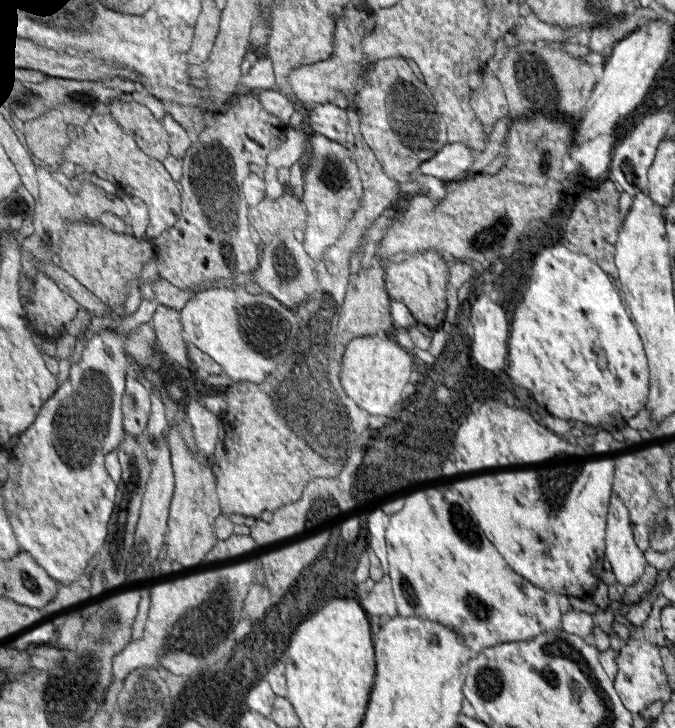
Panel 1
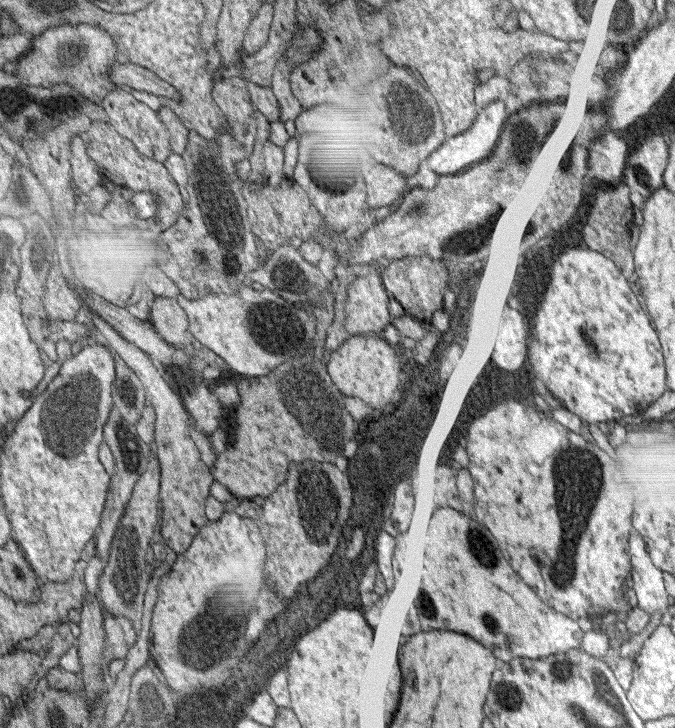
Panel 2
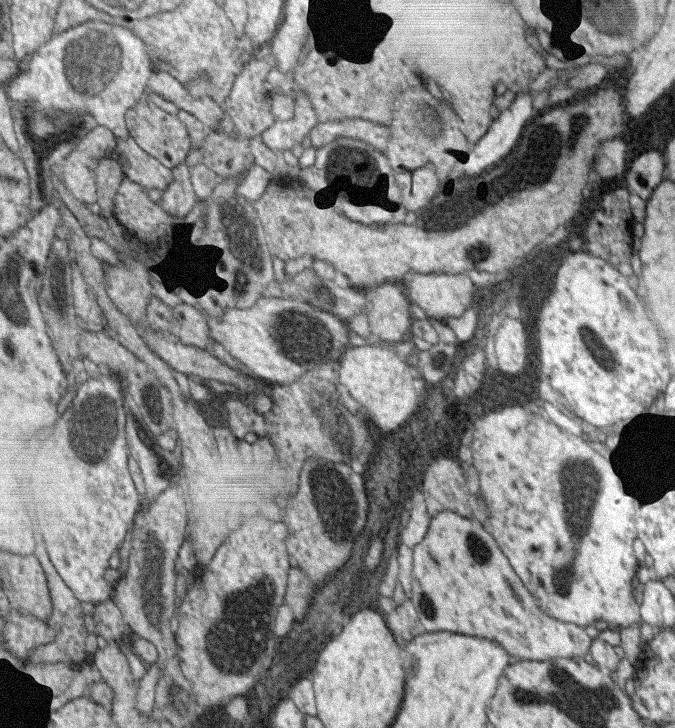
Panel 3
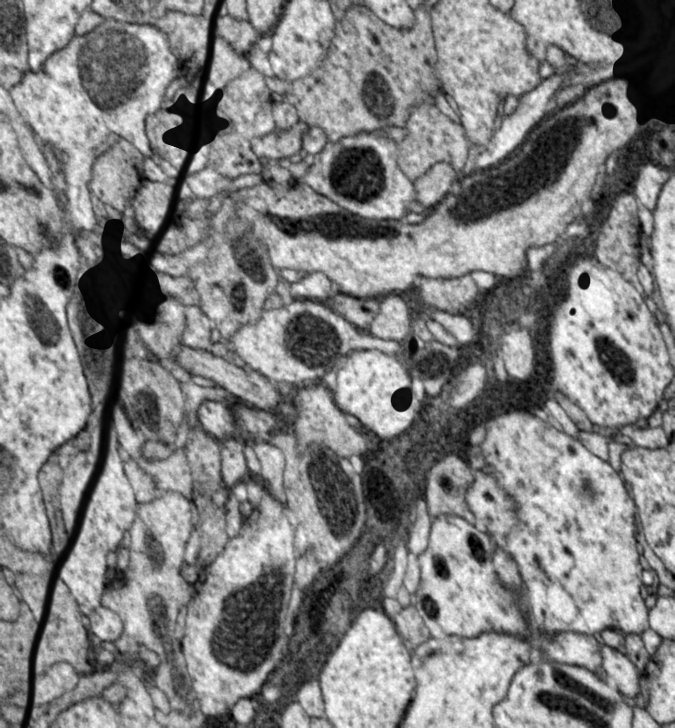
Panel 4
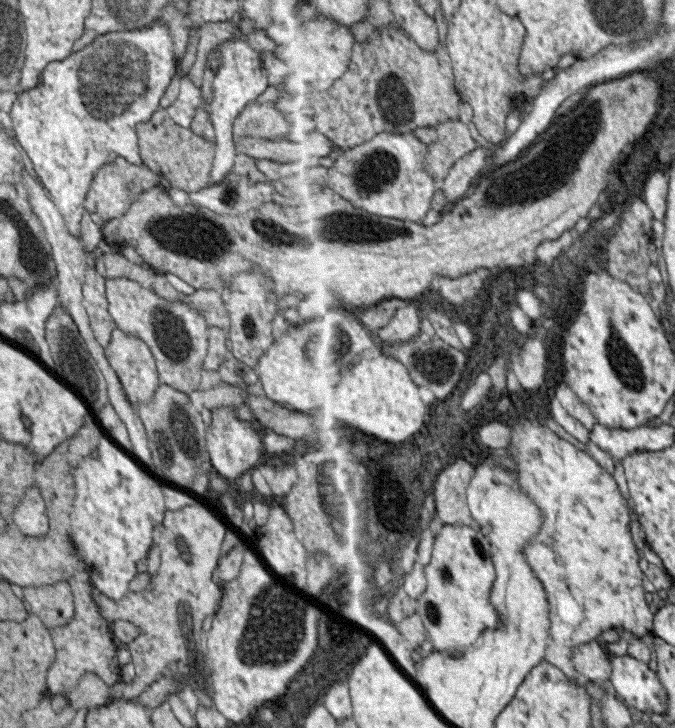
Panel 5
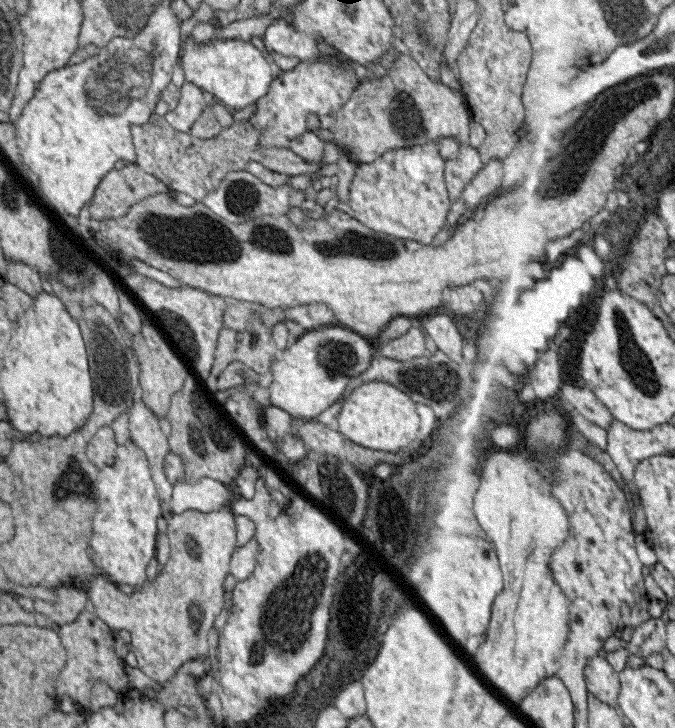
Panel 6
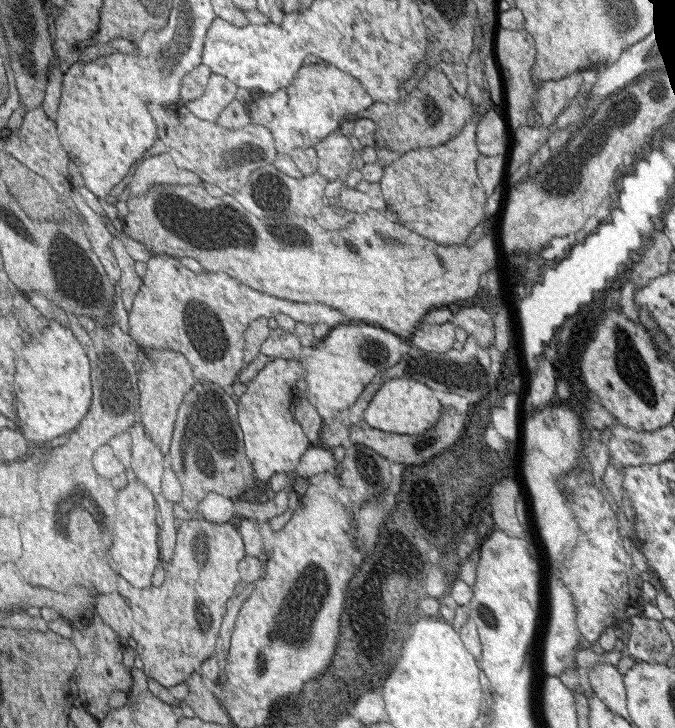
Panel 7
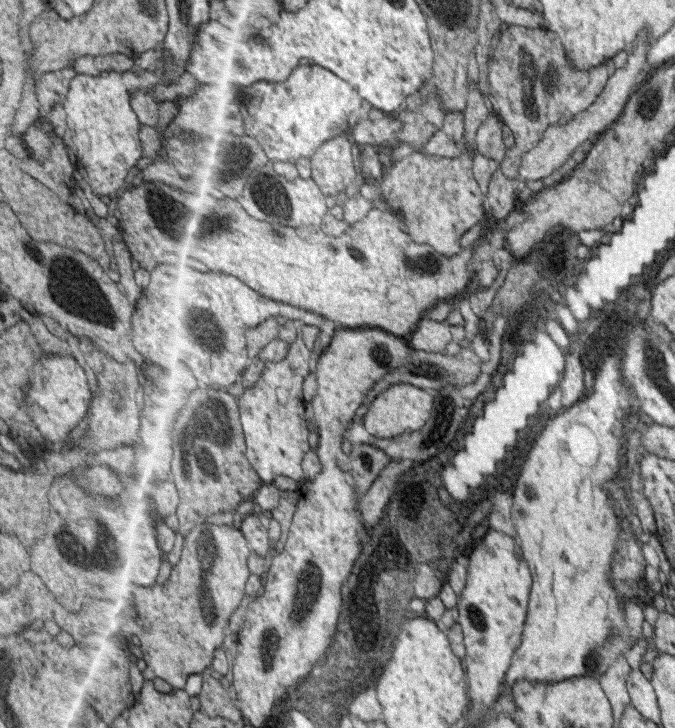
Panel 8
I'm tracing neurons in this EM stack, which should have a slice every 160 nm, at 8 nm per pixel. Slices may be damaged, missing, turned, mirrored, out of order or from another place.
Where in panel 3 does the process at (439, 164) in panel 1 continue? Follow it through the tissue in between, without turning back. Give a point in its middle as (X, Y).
(504, 133)

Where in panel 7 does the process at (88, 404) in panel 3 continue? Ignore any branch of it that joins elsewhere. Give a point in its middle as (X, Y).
(136, 553)

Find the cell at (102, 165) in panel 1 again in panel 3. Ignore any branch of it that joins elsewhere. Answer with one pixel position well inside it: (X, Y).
(143, 168)

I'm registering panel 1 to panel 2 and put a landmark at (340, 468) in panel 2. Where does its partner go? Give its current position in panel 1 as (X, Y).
(354, 488)

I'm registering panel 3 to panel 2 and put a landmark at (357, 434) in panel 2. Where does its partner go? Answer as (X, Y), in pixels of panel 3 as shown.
(365, 437)

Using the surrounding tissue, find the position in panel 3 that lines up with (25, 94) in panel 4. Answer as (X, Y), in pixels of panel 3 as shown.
(18, 92)

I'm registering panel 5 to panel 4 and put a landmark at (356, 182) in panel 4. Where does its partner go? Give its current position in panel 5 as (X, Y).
(360, 180)

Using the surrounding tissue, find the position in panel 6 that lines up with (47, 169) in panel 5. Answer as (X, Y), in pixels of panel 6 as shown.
(37, 174)

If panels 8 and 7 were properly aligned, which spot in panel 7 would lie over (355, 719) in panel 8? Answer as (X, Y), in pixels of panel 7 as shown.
(372, 722)

